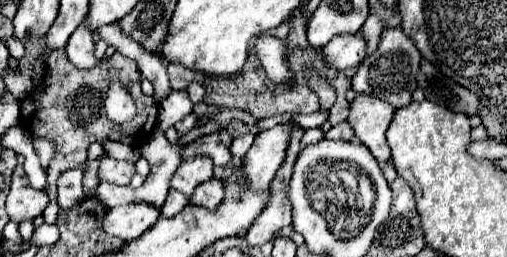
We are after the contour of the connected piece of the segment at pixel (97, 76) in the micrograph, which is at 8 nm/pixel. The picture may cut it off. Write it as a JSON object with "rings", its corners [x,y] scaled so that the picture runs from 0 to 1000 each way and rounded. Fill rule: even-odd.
{"rings":[[[107,191],[95,214],[83,362],[63,362],[43,393],[39,471],[43,471],[43,494],[63,533],[103,541],[110,556],[110,572],[114,572],[110,619],[103,619],[95,658],[91,658],[95,720],[91,720],[87,743],[95,751],[99,782],[110,782],[110,767],[114,767],[110,759],[114,689],[126,665],[154,650],[170,619],[178,556],[201,549],[201,541],[225,541],[225,549],[241,549],[241,556],[252,556],[260,572],[272,572],[300,518],[300,502],[308,494],[312,424],[304,409],[304,385],[280,362],[276,292],[280,284],[276,284],[268,237],[256,237],[252,222],[245,222],[237,206],[225,206],[221,222],[201,230],[181,268],[154,268],[150,253],[142,253],[134,237],[126,191]],[[217,315],[241,315],[256,346],[256,362],[260,362],[260,377],[268,393],[272,440],[252,479],[225,486],[209,455],[201,455],[201,323],[217,323]]]}

